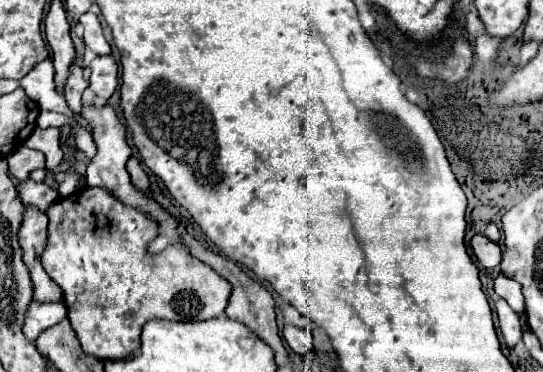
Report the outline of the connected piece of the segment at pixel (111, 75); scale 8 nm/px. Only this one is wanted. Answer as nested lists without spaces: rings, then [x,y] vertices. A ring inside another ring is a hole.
[[[104,55],[104,57],[96,57],[90,63],[92,69],[92,77],[90,77],[90,89],[104,99],[110,99],[112,93],[116,91],[118,85],[118,65],[114,61],[112,55]]]

